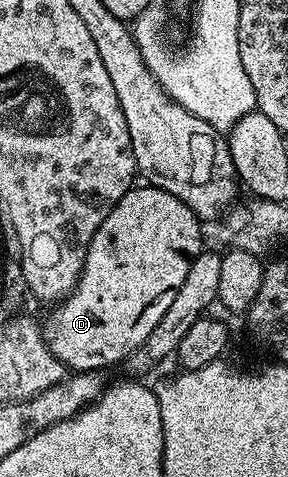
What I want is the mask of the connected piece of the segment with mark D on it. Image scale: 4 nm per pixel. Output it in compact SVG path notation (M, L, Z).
M135 186L131 188L130 191L124 194L124 198L120 198L118 205L108 214L108 218L104 218L104 222L100 222L100 230L96 230L92 242L88 245L88 254L84 258L84 266L77 286L74 287L73 292L65 300L61 301L51 311L55 312L47 318L46 324L44 320L46 344L52 350L52 354L56 354L56 358L60 358L60 362L65 364L67 369L74 372L97 372L107 370L106 368L120 363L121 360L122 363L129 361L130 357L142 347L143 342L148 338L148 334L152 334L152 330L156 330L160 318L164 318L164 314L168 314L168 306L172 306L172 301L176 299L180 286L184 286L184 278L188 278L188 270L192 266L192 262L203 250L200 217L191 208L184 206L184 202L180 202L180 198L168 194L162 188L153 186Z

